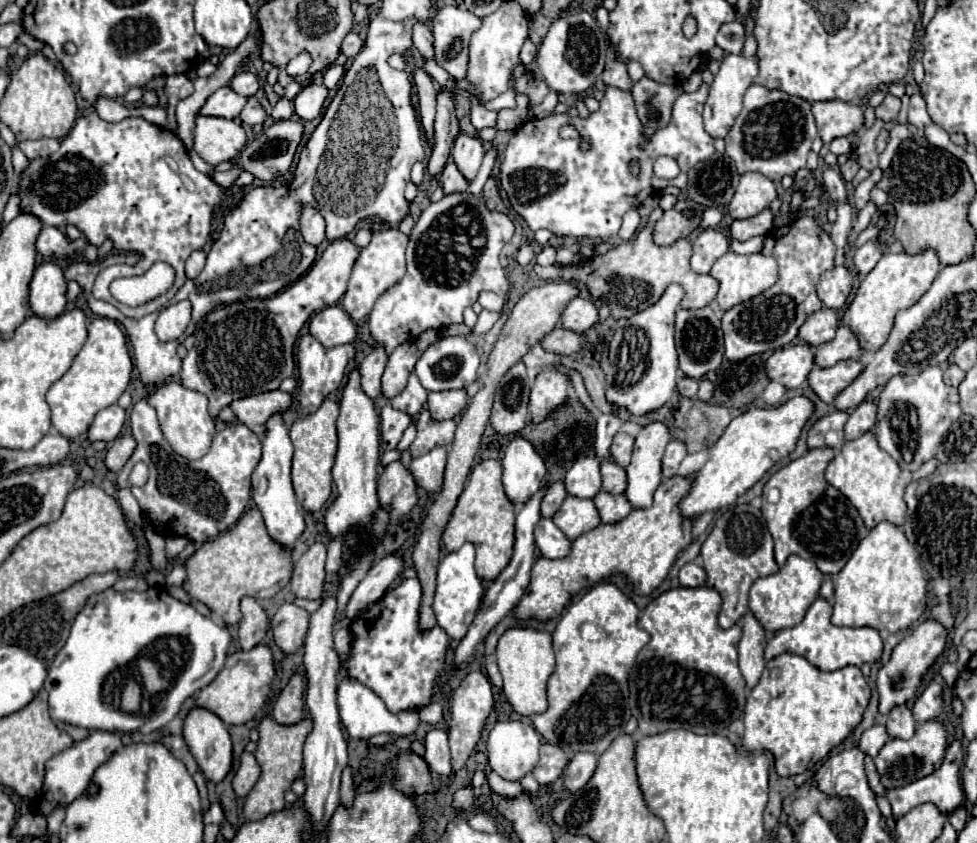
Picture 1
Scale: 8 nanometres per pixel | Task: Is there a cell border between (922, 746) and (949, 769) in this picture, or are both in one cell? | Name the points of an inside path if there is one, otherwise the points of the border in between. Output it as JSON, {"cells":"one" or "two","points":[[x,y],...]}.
{"cells":"two","points":[[884,790],[907,786],[910,782],[925,778],[928,774],[934,772],[942,764],[949,742]]}

